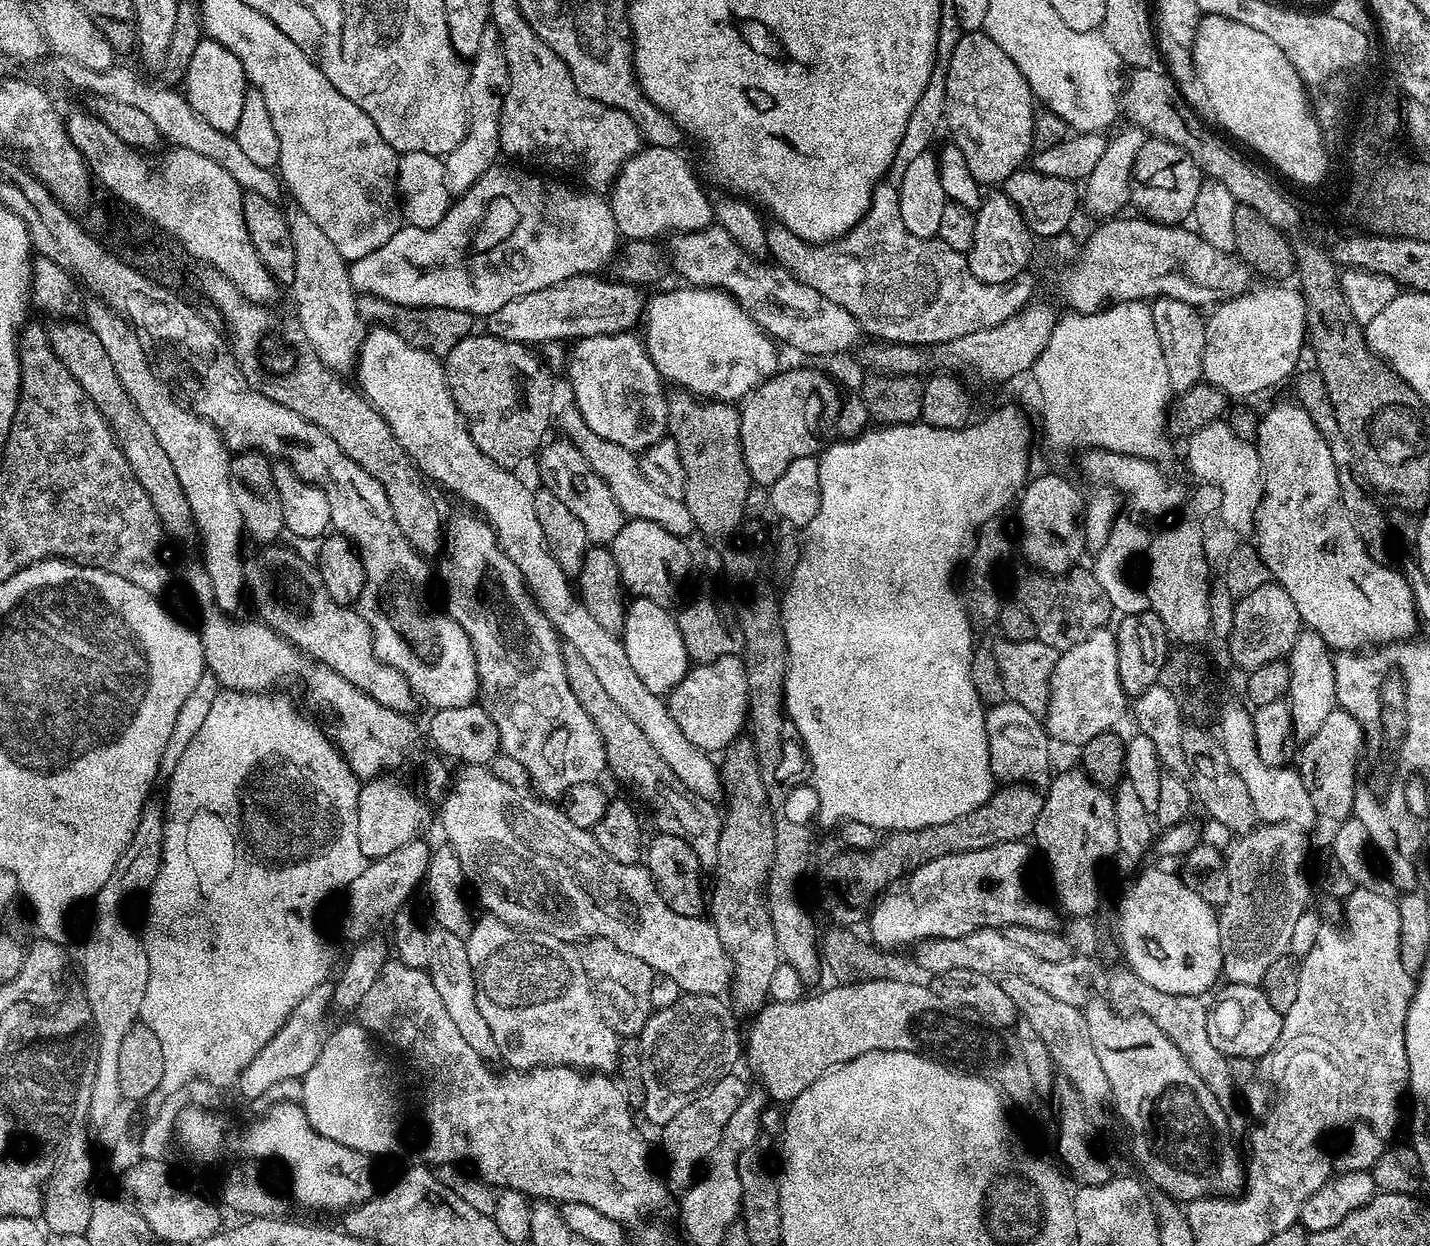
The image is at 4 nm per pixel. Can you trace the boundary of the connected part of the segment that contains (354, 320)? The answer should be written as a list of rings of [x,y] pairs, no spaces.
[[[301,208],[287,209],[288,229],[294,242],[294,282],[290,285],[292,300],[296,303],[295,319],[306,334],[314,354],[337,374],[351,373],[360,354],[360,346],[366,335],[365,321],[356,312],[358,293],[353,290],[348,264],[334,250],[334,242],[322,234],[322,229]]]

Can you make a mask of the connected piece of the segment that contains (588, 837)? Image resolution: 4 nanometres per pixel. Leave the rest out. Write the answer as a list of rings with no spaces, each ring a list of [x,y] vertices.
[[[466,764],[457,767],[457,769],[456,781],[452,784],[452,793],[445,798],[444,805],[440,808],[440,824],[444,827],[445,838],[448,839],[445,840],[447,847],[452,848],[454,854],[458,854],[458,862],[462,862],[464,879],[470,885],[470,888],[476,891],[476,896],[480,899],[480,904],[484,907],[483,911],[485,913],[498,917],[499,920],[512,925],[513,928],[550,934],[559,940],[583,942],[594,938],[606,938],[610,942],[614,942],[614,946],[618,946],[618,950],[626,950],[626,954],[641,959],[657,975],[666,976],[672,980],[680,988],[678,990],[685,995],[698,993],[707,996],[720,996],[729,989],[733,974],[732,965],[722,944],[720,944],[720,938],[718,938],[717,930],[712,922],[700,916],[675,914],[674,910],[670,910],[662,902],[662,898],[653,884],[652,875],[649,874],[649,870],[645,865],[614,862],[614,858],[610,858],[610,854],[606,854],[606,850],[602,850],[602,846],[598,846],[598,842],[589,829],[574,826],[574,822],[570,822],[570,818],[563,810],[557,805],[556,808],[552,805],[555,803],[544,798],[537,798],[532,794],[514,790],[510,786],[506,786],[506,782],[498,782],[498,778],[494,778],[491,767],[483,764]]]

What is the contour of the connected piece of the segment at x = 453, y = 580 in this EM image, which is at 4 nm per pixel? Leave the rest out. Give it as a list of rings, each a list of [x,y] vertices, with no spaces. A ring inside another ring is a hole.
[[[470,516],[454,517],[449,524],[447,521],[442,536],[444,596],[448,599],[446,616],[462,626],[472,643],[480,679],[478,700],[497,726],[500,752],[526,766],[526,774],[530,774],[535,791],[541,797],[563,797],[574,786],[599,781],[599,776],[605,775],[607,755],[603,738],[574,696],[570,668],[564,665],[565,649],[552,624],[524,585],[518,566],[514,566],[514,562],[510,562],[510,558],[506,558],[504,551],[496,545],[492,527],[482,518],[475,519]]]

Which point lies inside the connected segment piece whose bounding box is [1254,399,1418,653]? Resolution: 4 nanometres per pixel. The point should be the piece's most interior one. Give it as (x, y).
(1310, 544)

